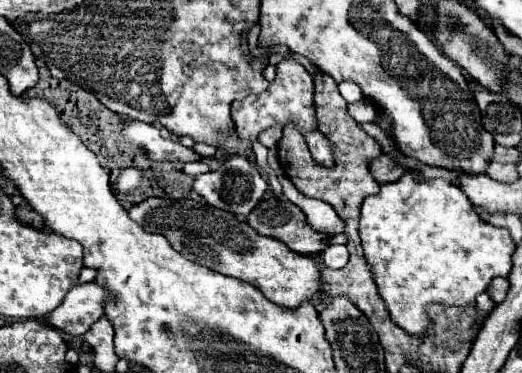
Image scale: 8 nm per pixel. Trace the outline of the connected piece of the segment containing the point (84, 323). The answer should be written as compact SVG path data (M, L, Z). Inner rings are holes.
M96 283L74 285L64 297L64 303L60 303L44 319L58 331L68 335L84 335L104 315L104 299L106 289Z

